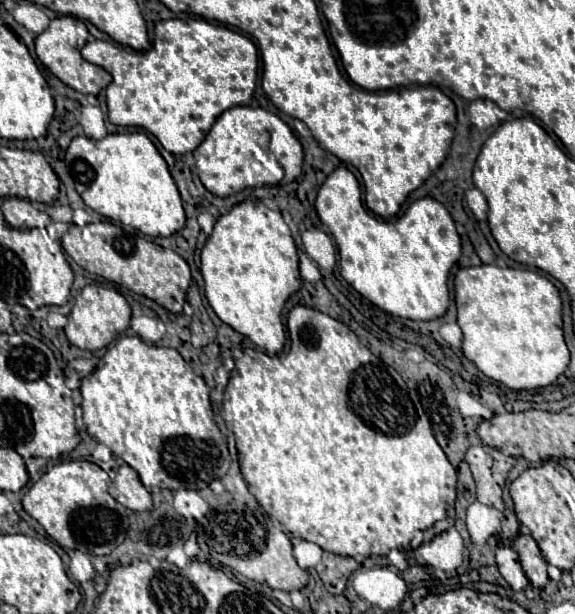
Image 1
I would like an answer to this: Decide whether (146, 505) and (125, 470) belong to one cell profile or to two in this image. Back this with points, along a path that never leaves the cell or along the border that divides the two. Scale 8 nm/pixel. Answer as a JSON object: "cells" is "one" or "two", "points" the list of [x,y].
{"cells":"one","points":[[141,504],[125,489]]}

